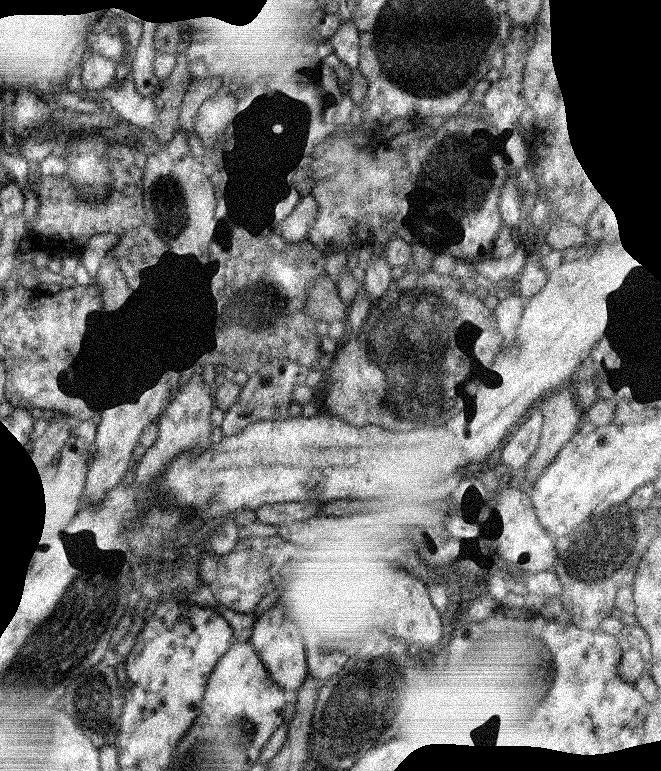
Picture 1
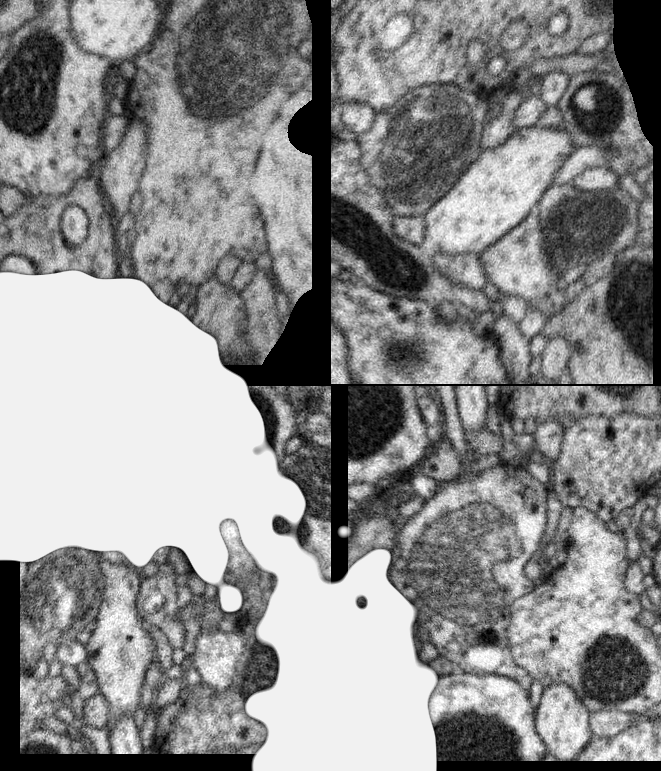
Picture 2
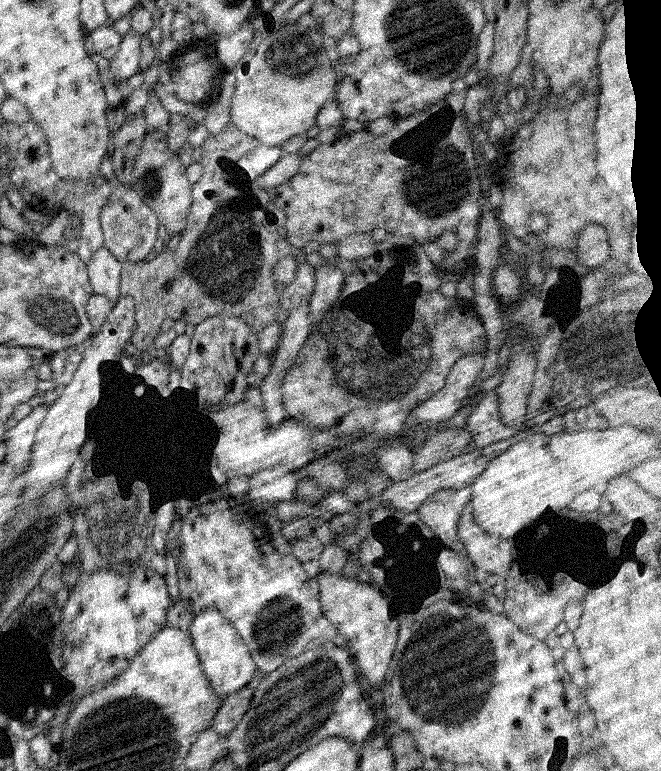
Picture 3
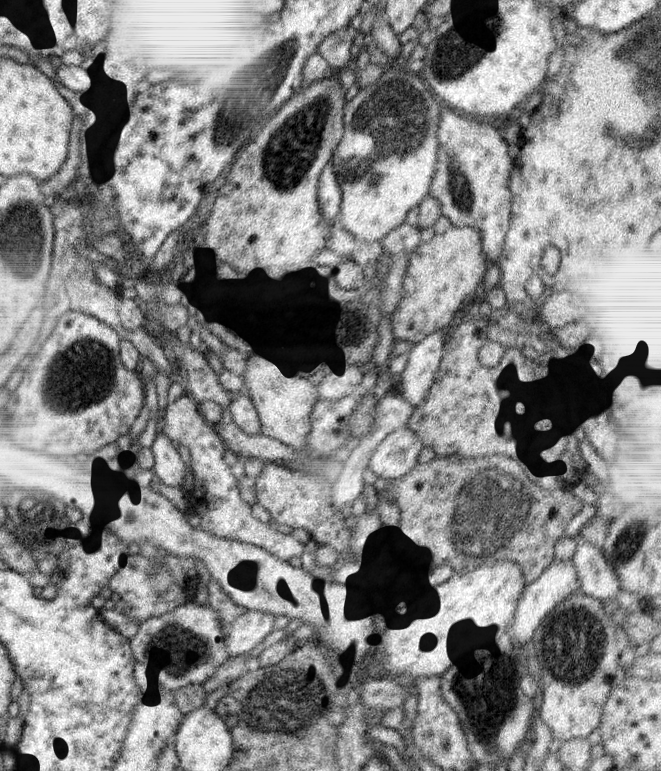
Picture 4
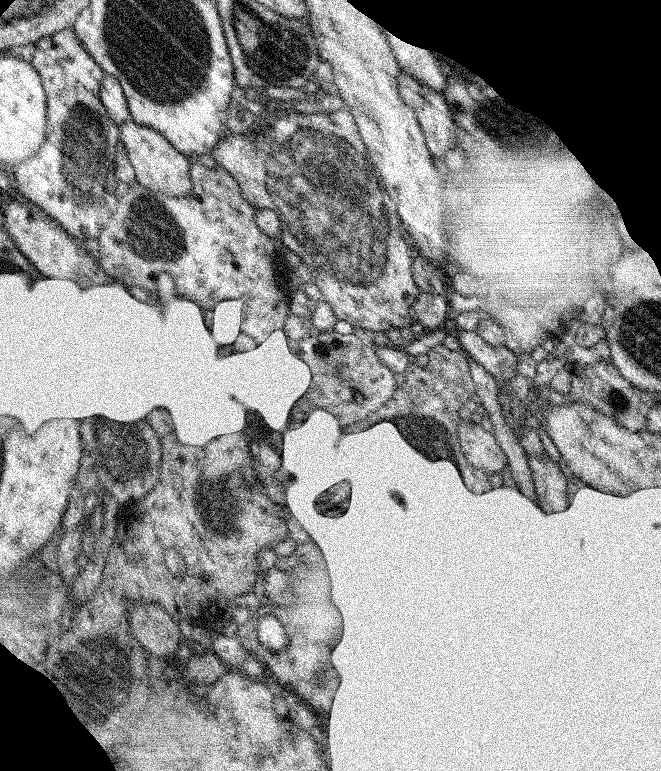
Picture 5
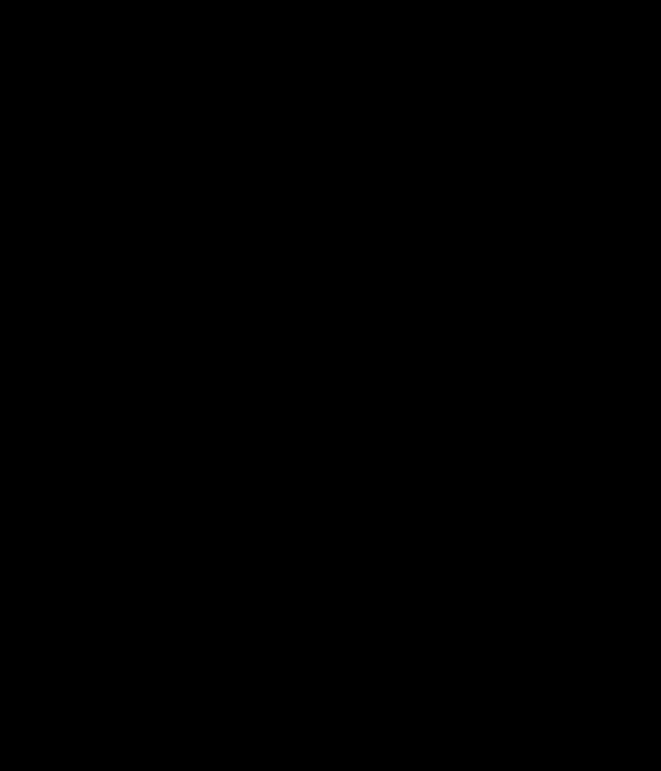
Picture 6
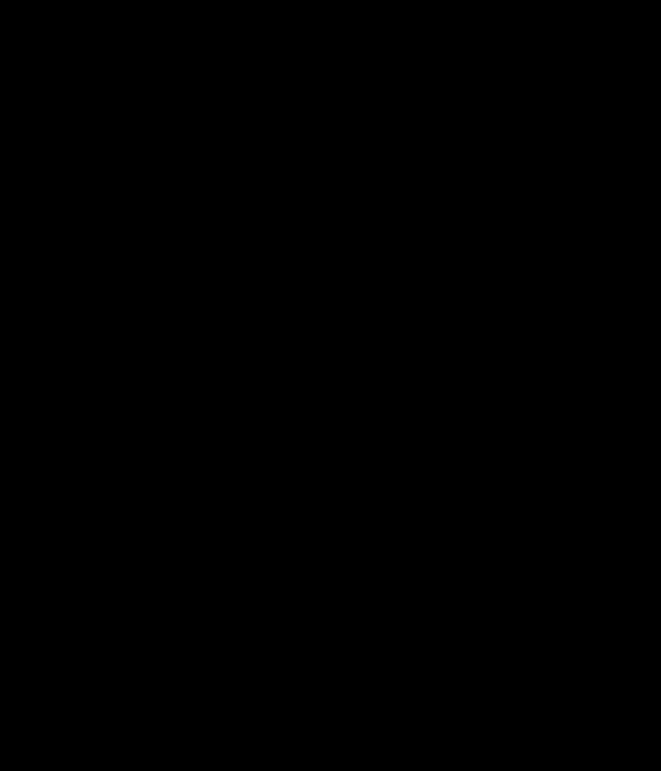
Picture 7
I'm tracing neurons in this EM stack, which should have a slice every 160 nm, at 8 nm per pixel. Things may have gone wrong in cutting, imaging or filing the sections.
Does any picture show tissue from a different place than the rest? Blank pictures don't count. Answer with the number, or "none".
none

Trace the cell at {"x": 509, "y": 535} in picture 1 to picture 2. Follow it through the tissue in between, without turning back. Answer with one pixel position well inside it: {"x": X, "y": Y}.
{"x": 518, "y": 262}

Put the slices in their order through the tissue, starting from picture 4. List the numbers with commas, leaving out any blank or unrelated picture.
4, 2, 5, 3, 1

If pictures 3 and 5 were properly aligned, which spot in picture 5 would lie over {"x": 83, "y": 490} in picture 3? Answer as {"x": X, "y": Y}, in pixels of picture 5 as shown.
{"x": 359, "y": 159}

